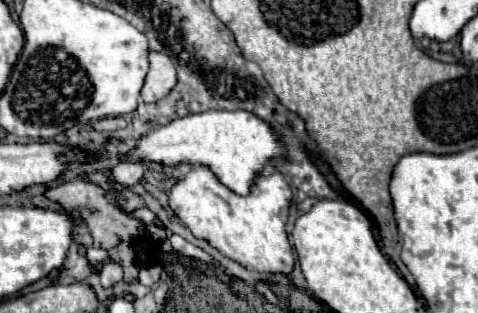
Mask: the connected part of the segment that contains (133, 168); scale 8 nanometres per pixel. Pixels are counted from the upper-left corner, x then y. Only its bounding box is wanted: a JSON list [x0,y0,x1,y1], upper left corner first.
[111,162,145,188]

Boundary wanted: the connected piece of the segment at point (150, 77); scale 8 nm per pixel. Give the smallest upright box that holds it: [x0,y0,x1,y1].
[141,52,177,102]

